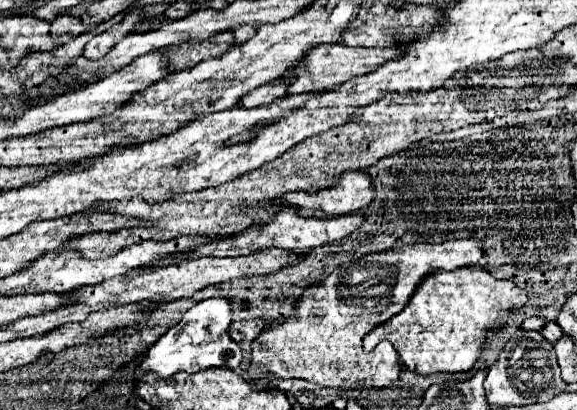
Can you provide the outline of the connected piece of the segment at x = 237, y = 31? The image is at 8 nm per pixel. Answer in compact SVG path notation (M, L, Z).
M243 25L243 27L235 27L235 29L231 29L231 31L233 31L233 37L235 37L235 47L239 47L239 45L243 45L245 41L249 41L249 37L253 37L255 27Z

